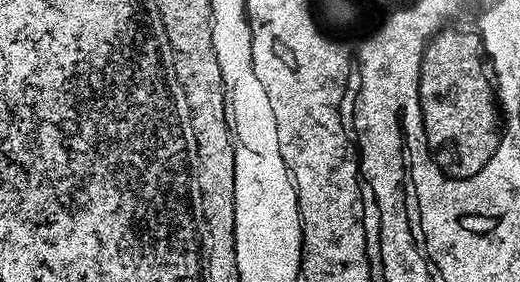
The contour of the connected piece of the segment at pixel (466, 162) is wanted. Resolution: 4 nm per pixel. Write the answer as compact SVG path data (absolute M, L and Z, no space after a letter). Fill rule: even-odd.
M443 28L429 39L422 53L418 73L418 99L422 109L422 123L430 157L447 178L471 178L476 176L492 160L502 139L503 123L500 121L500 106L496 101L496 87L484 61L484 39L477 29L449 30Z

